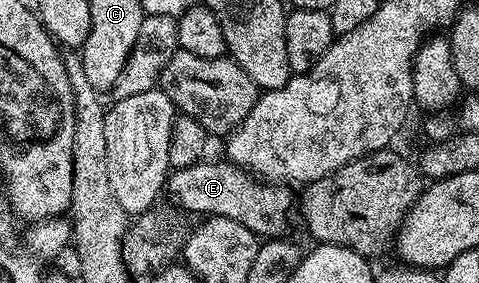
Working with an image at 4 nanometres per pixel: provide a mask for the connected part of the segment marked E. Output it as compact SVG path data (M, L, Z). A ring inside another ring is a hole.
M203 159L192 167L173 170L164 186L168 197L170 193L171 199L190 213L236 219L236 223L248 227L248 231L258 234L259 238L281 238L290 221L290 208L296 205L295 194L293 197L290 194L293 192L285 184L267 183L229 160L210 160Z

